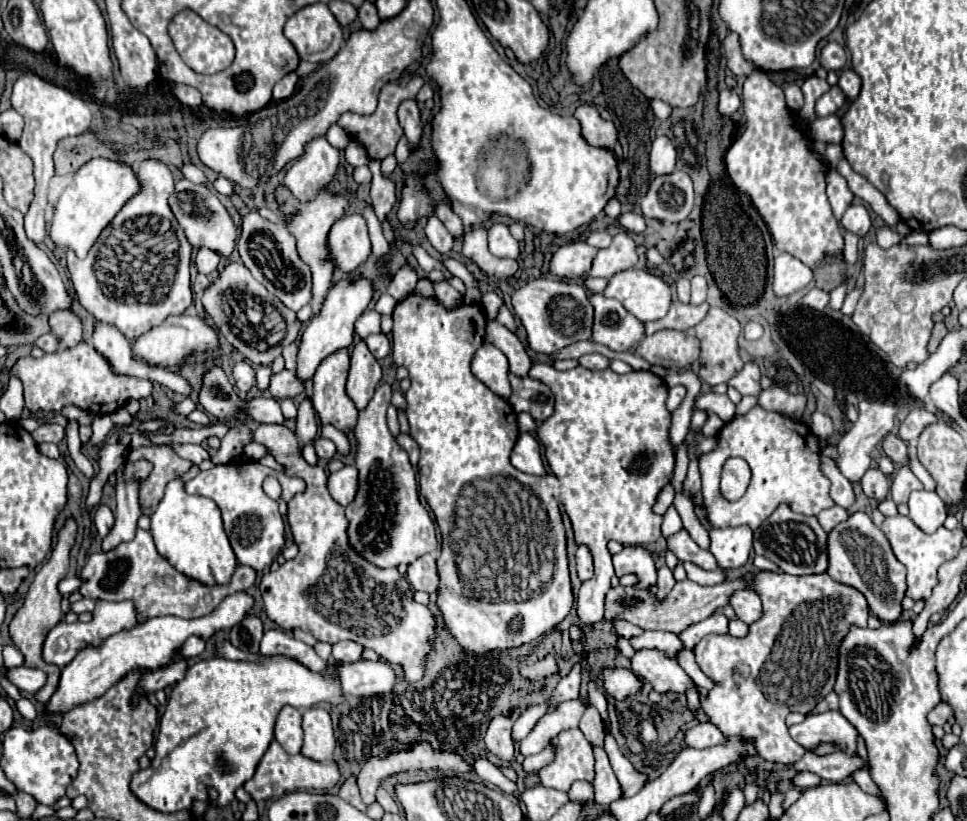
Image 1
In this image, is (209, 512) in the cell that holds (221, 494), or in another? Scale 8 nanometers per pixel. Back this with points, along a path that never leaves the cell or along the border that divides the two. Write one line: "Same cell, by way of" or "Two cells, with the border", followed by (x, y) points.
Two cells, with the border (200, 471), (185, 485), (186, 492), (189, 495), (208, 497), (217, 503), (222, 513), (227, 537), (237, 556), (238, 565)

